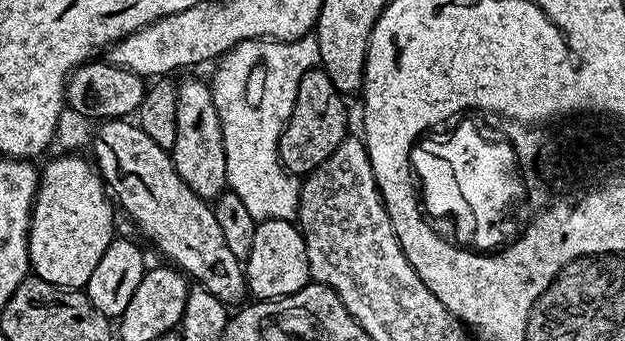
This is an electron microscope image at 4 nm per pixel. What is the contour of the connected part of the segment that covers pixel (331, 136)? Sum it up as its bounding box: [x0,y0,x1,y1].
[278,70,348,178]

